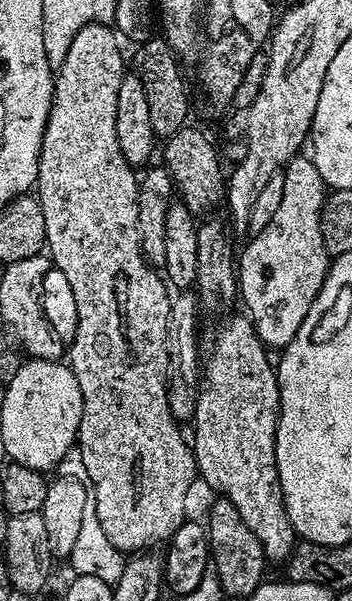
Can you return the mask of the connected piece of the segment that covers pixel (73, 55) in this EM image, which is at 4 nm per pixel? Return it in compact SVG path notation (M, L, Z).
M89 23L72 37L72 46L68 49L68 57L56 69L54 77L54 100L50 102L50 116L44 129L44 141L40 149L38 162L38 182L36 198L40 209L44 209L44 229L46 230L46 246L56 271L66 278L70 286L70 295L74 298L74 311L78 314L78 324L74 327L74 340L68 343L68 366L74 372L82 394L82 416L76 440L76 449L81 453L86 470L85 478L92 488L92 505L96 509L96 517L102 523L108 541L116 545L123 553L142 553L153 543L165 544L180 529L187 518L186 490L196 483L196 464L191 444L178 432L174 413L169 411L167 395L168 350L165 348L165 331L171 303L171 292L168 283L155 268L151 267L142 254L142 238L140 237L140 217L138 216L138 180L134 175L135 168L120 153L120 141L116 137L116 96L120 93L120 81L124 74L122 68L122 47L119 36L113 26L105 23Z

